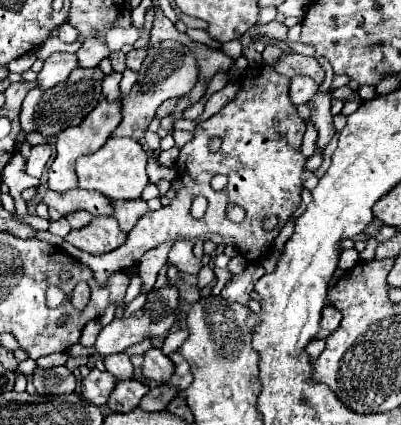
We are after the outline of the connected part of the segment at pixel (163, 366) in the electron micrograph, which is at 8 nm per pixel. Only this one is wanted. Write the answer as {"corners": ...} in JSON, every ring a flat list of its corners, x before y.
{"corners":[[152,348,150,352,144,354,144,364,142,372,148,380,154,380,156,384,164,384,174,370,174,362,162,354,160,348]]}

